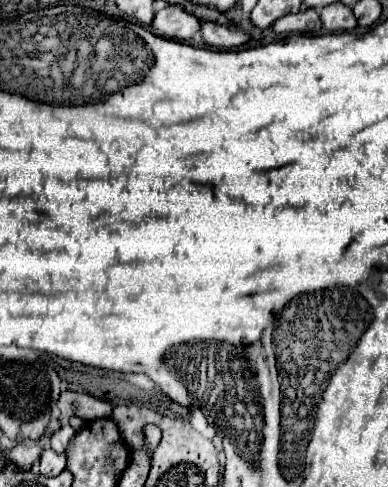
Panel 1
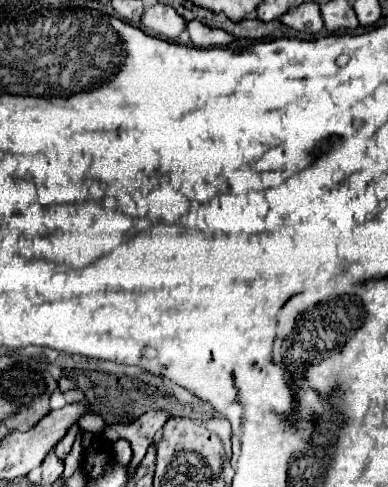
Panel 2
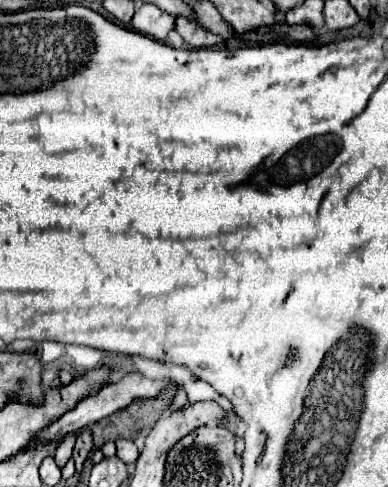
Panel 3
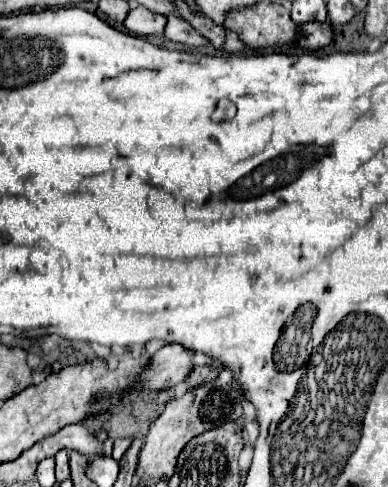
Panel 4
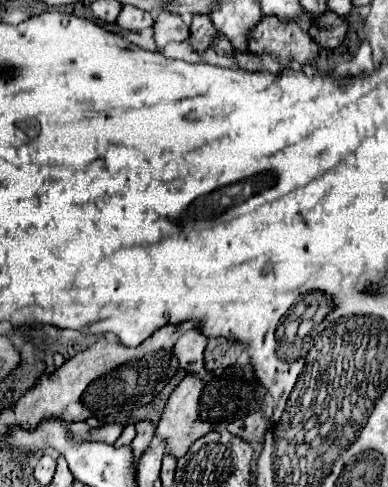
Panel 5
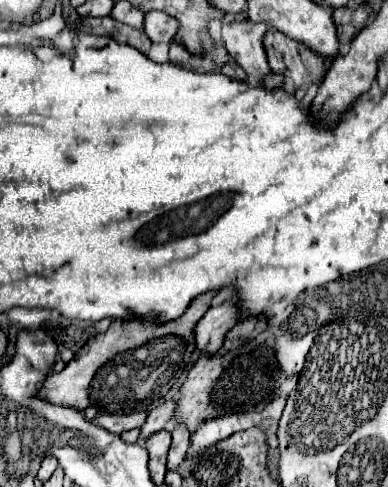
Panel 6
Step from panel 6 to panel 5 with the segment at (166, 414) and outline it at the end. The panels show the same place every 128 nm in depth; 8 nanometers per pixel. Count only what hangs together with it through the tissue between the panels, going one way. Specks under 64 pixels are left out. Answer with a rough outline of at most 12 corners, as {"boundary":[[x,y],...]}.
{"boundary":[[138,422],[132,448],[136,460],[154,438],[154,422]]}

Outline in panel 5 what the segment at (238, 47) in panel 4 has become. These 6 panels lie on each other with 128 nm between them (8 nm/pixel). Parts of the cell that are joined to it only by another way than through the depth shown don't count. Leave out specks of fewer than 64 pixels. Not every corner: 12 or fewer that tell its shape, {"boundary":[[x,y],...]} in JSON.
{"boundary":[[234,52],[238,68],[250,72],[262,70],[262,60],[256,54]]}

